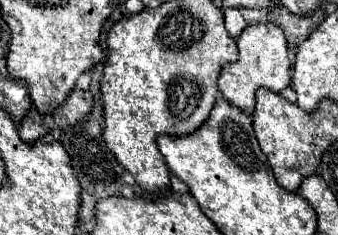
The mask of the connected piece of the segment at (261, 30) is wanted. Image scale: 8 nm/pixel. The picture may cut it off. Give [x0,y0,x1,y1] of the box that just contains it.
[218,21,292,111]

